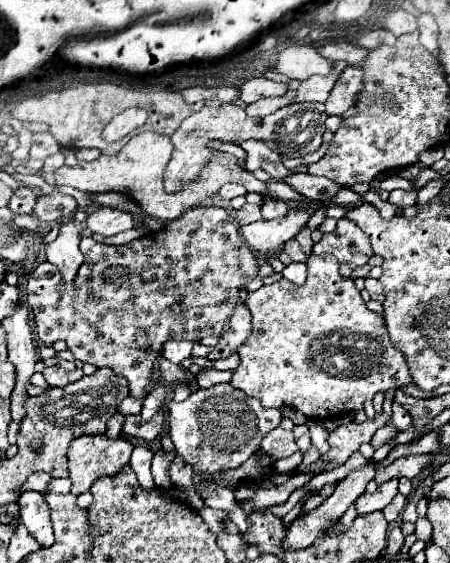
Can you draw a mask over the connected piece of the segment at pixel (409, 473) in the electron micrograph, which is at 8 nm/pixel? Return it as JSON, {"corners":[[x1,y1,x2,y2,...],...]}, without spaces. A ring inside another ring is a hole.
{"corners":[[409,455,409,457,401,457,401,459,395,459,391,465,387,465,385,469,379,469,377,475,375,475,375,481,381,485,381,483,385,483,385,481,389,481,393,477,397,477,397,479,401,479,401,477,413,479,429,463,431,463,431,455]]}

